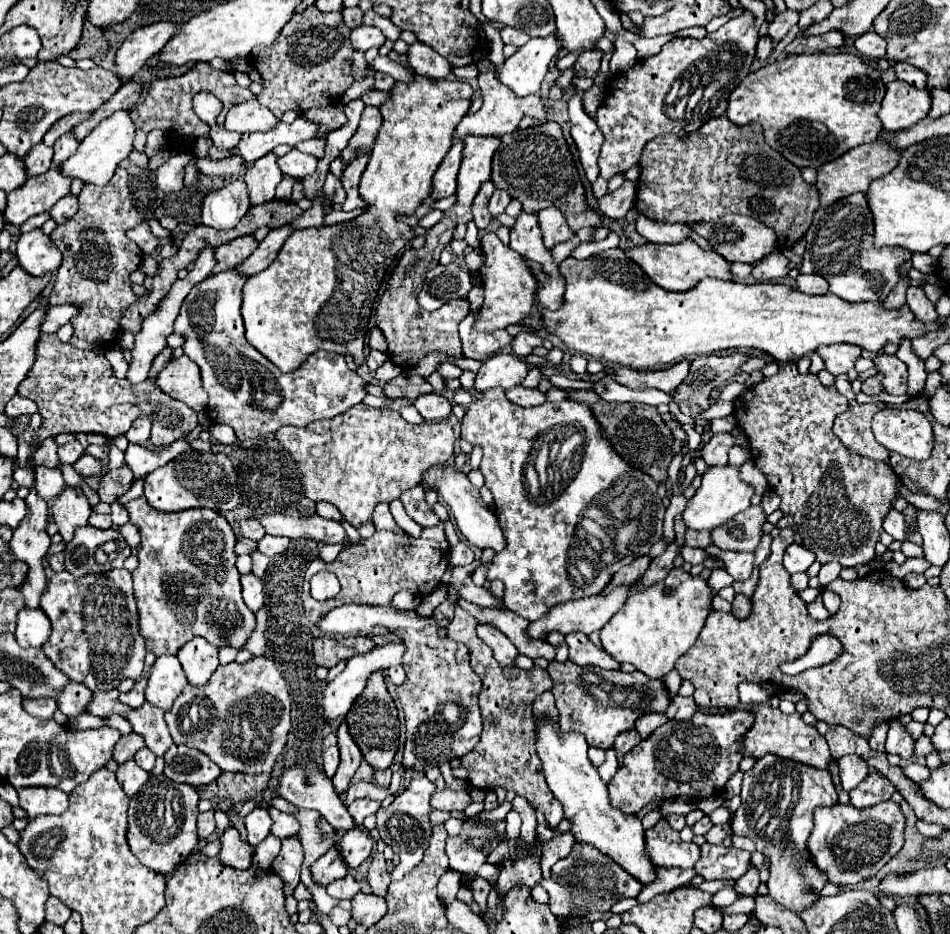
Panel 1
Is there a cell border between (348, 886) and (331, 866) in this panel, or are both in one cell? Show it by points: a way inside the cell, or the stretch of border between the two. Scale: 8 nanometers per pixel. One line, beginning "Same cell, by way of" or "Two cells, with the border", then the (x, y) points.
Two cells, with the border (327, 887), (331, 883), (334, 883), (336, 880), (341, 880), (344, 876), (346, 876), (348, 872)

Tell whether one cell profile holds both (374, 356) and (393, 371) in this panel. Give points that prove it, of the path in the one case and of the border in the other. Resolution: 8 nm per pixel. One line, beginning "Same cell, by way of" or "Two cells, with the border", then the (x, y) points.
Two cells, with the border (374, 372), (378, 368), (380, 368), (382, 364), (385, 364), (389, 359)

